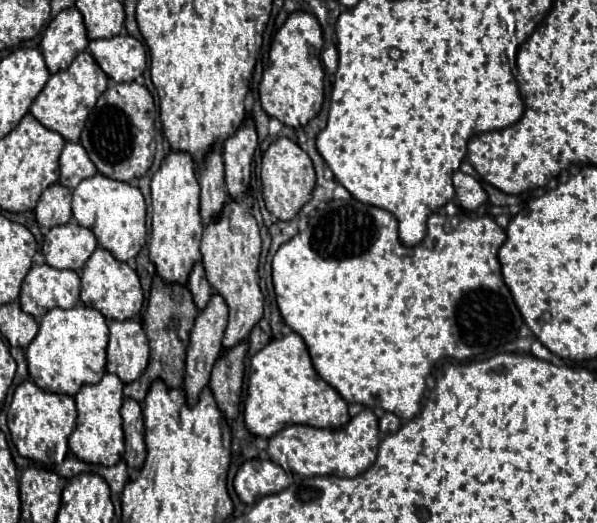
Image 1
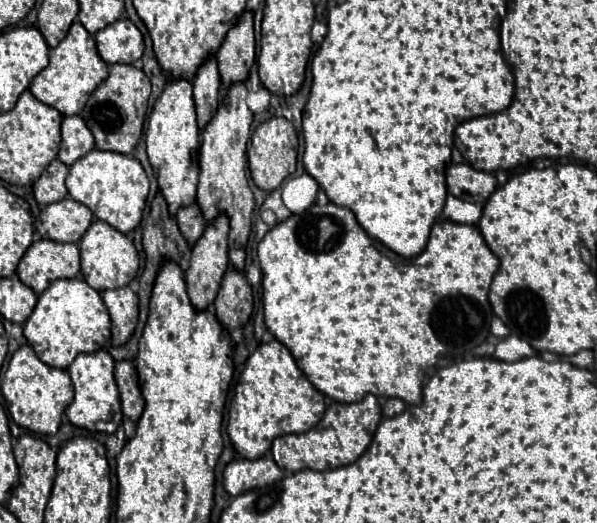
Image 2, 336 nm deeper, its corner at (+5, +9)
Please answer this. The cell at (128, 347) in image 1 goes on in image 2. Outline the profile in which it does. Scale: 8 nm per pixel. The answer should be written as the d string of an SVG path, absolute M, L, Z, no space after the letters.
M130 286L106 290L102 300L112 318L112 344L124 344L138 322L138 296L132 292Z

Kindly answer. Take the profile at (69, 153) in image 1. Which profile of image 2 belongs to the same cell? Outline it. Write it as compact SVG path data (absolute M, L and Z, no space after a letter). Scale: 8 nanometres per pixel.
M66 116L62 120L62 144L58 158L66 166L72 166L92 148L94 148L94 136L88 130L86 122L80 116Z

